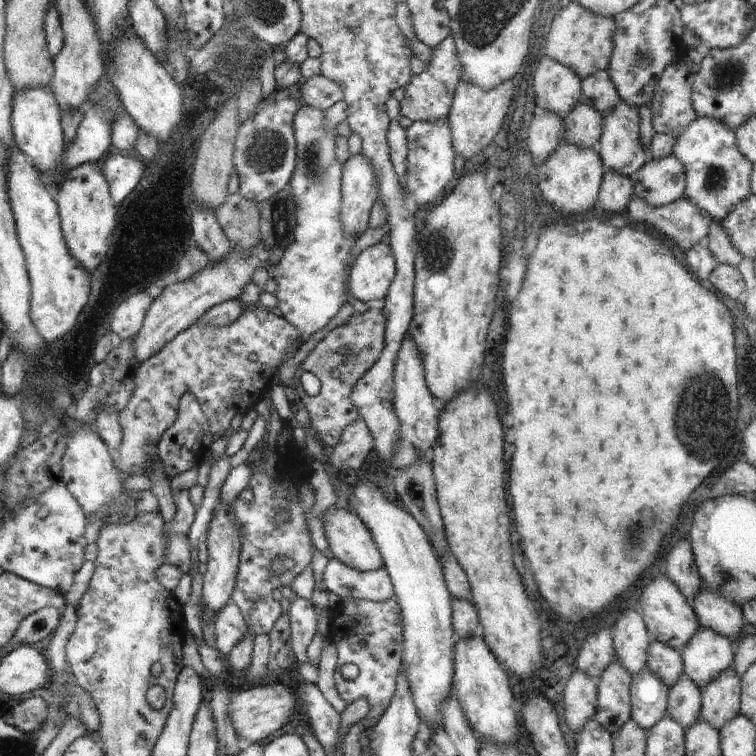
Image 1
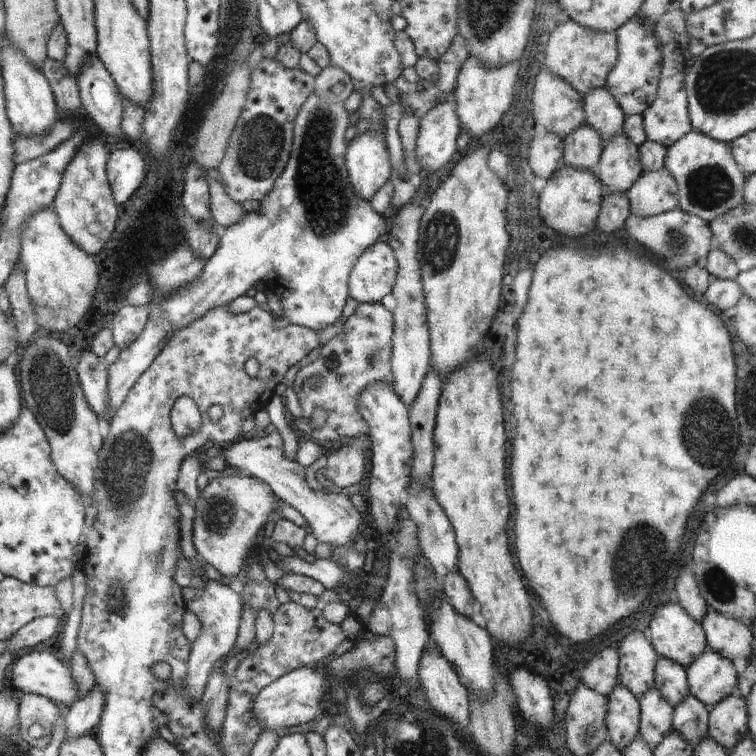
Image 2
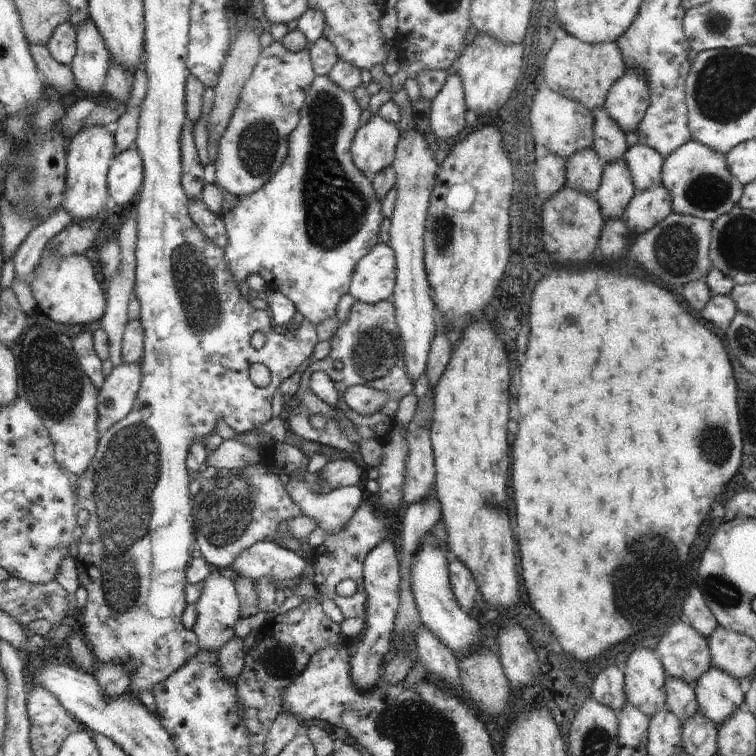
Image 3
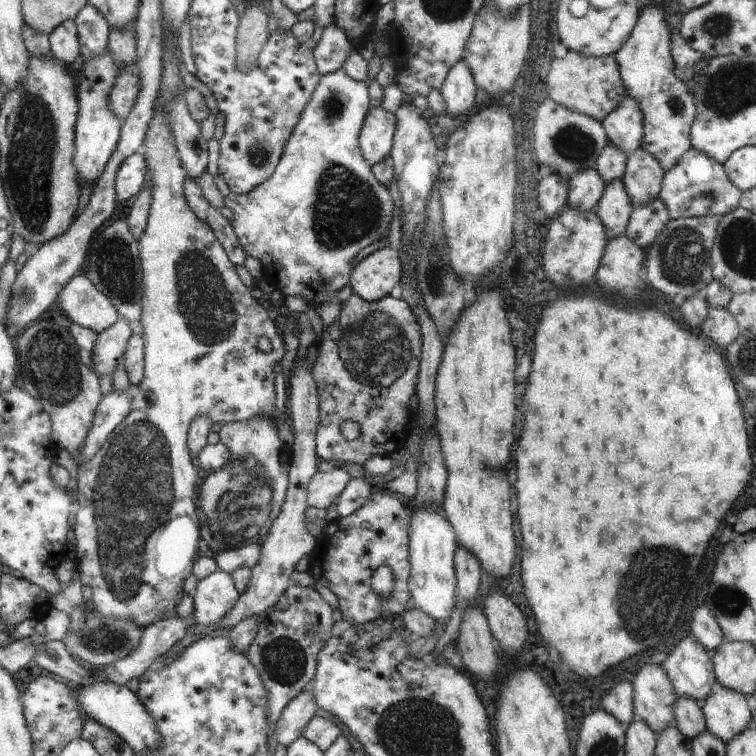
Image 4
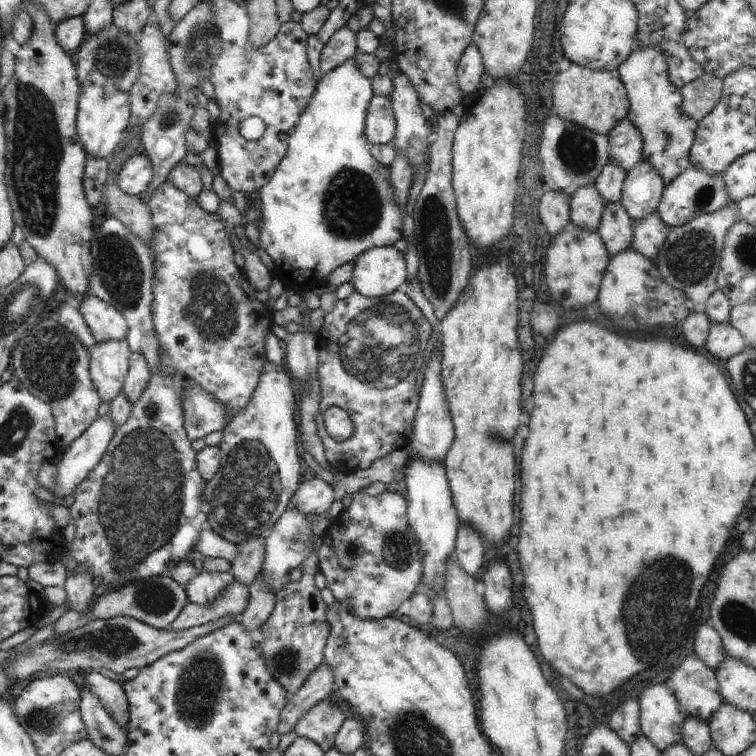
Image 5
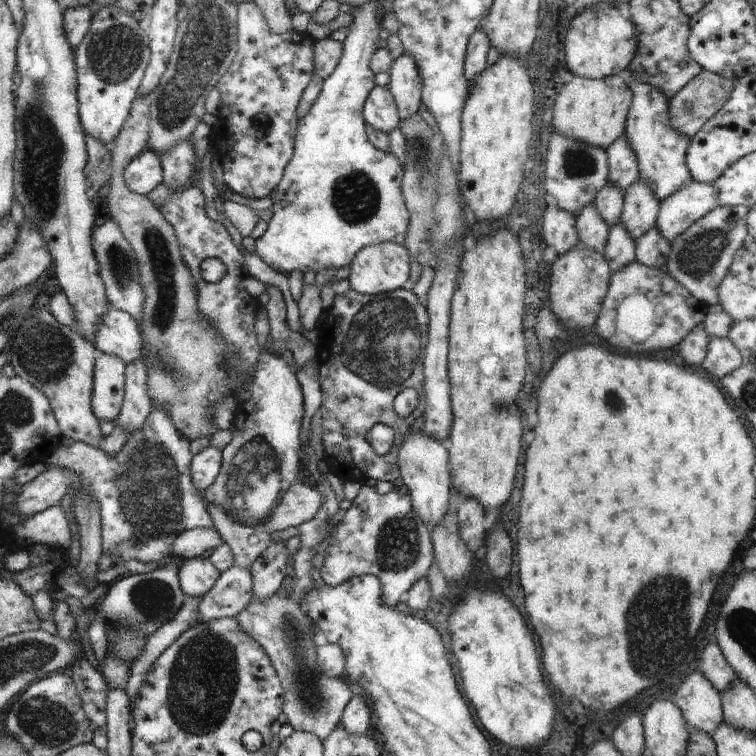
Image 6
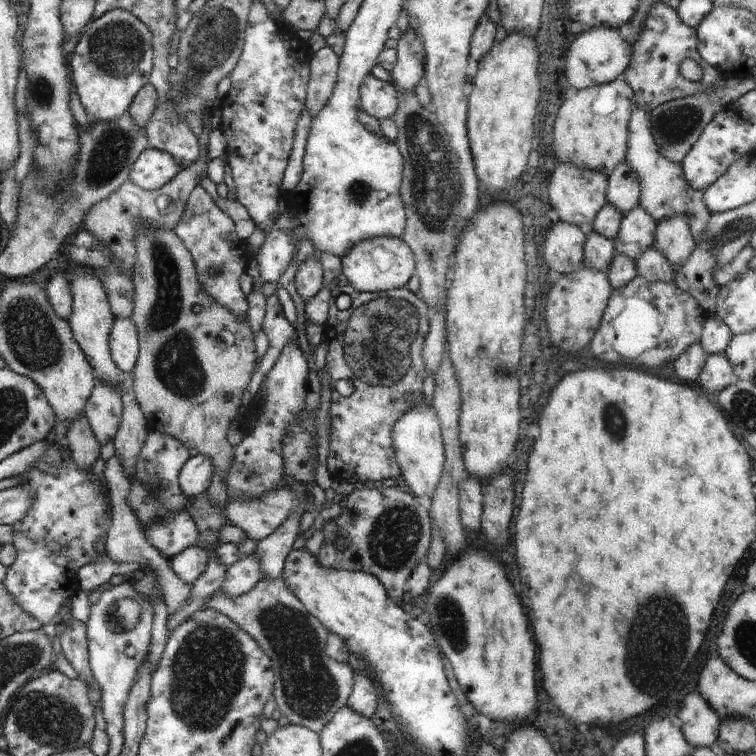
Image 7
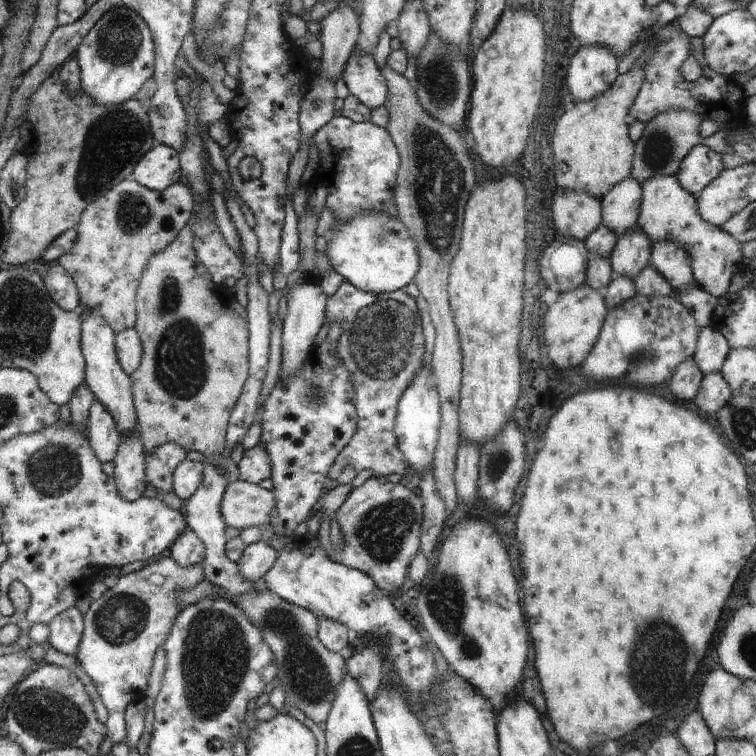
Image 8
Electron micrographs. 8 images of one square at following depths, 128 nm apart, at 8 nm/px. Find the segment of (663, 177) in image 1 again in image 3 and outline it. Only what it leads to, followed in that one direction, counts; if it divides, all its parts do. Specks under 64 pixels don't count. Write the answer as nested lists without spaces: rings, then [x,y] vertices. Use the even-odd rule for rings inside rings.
[[[656,184],[644,192],[634,194],[624,212],[624,220],[632,237],[648,232],[669,216],[672,211],[672,196],[664,184]]]

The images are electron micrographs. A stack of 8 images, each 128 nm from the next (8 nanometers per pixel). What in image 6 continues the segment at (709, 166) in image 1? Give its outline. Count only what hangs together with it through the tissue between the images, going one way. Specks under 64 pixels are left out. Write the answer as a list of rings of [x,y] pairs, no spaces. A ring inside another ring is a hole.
[[[692,180],[683,189],[672,193],[659,204],[655,227],[669,243],[672,243],[677,236],[686,232],[696,222],[696,219],[702,218],[716,207],[718,207],[718,199],[713,184],[699,183]]]

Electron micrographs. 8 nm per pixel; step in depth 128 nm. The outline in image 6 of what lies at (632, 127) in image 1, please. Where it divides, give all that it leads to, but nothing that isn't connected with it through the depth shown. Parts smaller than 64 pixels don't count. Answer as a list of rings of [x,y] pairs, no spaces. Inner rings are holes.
[[[620,222],[609,227],[607,243],[602,255],[612,273],[622,270],[631,262],[636,261],[635,240]]]

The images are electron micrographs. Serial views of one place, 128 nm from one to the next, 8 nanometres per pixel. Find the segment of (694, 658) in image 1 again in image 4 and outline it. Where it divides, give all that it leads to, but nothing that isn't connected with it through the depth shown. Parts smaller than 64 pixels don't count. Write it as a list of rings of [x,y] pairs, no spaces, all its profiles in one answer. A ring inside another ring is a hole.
[[[714,682],[708,698],[702,702],[706,728],[722,742],[730,742],[753,723],[748,696]]]

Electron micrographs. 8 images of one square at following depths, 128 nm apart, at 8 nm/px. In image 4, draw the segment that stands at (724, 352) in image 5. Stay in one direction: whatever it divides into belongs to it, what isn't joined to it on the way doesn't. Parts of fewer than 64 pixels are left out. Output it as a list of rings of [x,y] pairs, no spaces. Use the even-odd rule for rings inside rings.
[[[709,307],[708,316],[702,322],[701,328],[704,335],[722,349],[732,344],[740,334],[739,325],[734,320],[734,316],[728,312],[728,308]]]

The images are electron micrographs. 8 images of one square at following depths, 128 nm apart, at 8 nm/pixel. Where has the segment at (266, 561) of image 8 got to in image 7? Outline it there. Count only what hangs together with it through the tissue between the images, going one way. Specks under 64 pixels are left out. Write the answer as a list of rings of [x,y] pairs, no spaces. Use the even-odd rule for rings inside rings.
[[[249,537],[244,538],[242,542],[238,542],[238,552],[242,556],[240,560],[227,568],[224,582],[220,586],[220,592],[224,592],[230,598],[242,596],[246,592],[250,592],[260,581],[260,578],[262,578],[260,560],[254,556],[257,545],[258,541]]]

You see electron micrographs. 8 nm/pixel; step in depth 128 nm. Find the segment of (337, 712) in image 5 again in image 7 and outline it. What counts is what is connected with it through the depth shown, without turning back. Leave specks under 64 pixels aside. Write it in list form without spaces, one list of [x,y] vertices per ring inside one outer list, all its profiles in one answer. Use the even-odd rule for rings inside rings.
[[[282,578],[260,580],[250,592],[242,596],[226,596],[220,589],[204,602],[204,611],[224,614],[240,626],[260,649],[272,660],[274,672],[274,699],[277,710],[286,716],[290,724],[302,726],[320,735],[334,714],[346,706],[354,688],[353,670],[348,663],[339,662],[325,654],[328,630],[302,605],[302,602],[286,588]]]

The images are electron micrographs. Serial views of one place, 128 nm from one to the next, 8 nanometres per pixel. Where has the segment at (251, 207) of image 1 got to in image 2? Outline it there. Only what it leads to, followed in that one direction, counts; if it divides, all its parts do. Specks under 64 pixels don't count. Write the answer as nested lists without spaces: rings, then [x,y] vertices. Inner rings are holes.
[[[210,178],[208,184],[209,209],[216,224],[226,228],[240,220],[240,217],[244,216],[242,206],[238,206],[237,202],[225,193],[224,187],[218,181]]]

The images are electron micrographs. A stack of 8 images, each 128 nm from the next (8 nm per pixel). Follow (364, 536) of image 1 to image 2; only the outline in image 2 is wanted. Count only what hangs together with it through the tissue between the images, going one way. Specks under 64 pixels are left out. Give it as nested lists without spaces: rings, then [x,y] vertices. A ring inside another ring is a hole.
[[[270,427],[262,435],[247,436],[236,440],[227,449],[221,449],[221,454],[231,471],[250,474],[263,480],[275,492],[278,498],[294,506],[312,528],[317,542],[343,547],[355,543],[355,536],[362,525],[362,515],[352,505],[350,497],[343,493],[327,493],[312,487],[307,481],[310,472],[299,462],[290,461],[283,453],[283,440],[276,428]]]

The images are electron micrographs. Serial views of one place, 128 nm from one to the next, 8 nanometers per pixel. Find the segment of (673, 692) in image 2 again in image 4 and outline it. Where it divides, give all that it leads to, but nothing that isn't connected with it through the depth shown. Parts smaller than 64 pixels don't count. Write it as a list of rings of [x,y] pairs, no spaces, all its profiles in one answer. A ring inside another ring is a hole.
[[[677,696],[672,706],[676,727],[688,739],[696,738],[700,732],[707,730],[701,705],[694,698]]]

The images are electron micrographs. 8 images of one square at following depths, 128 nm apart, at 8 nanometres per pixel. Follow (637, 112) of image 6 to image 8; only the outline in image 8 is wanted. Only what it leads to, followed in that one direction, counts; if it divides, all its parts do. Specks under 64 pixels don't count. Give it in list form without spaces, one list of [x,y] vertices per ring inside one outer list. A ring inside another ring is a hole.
[[[675,175],[655,176],[642,184],[643,197],[637,224],[652,244],[672,241],[688,253],[696,284],[712,296],[723,297],[729,292],[734,272],[742,263],[742,243],[721,228],[706,222],[697,211],[697,198],[680,186]]]

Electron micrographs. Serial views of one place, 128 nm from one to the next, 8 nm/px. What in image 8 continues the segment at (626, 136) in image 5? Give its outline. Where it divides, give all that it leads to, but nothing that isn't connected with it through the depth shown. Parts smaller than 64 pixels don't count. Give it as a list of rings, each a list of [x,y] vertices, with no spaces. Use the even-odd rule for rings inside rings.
[[[631,176],[603,196],[601,224],[612,230],[617,240],[637,224],[642,197],[641,184]]]

